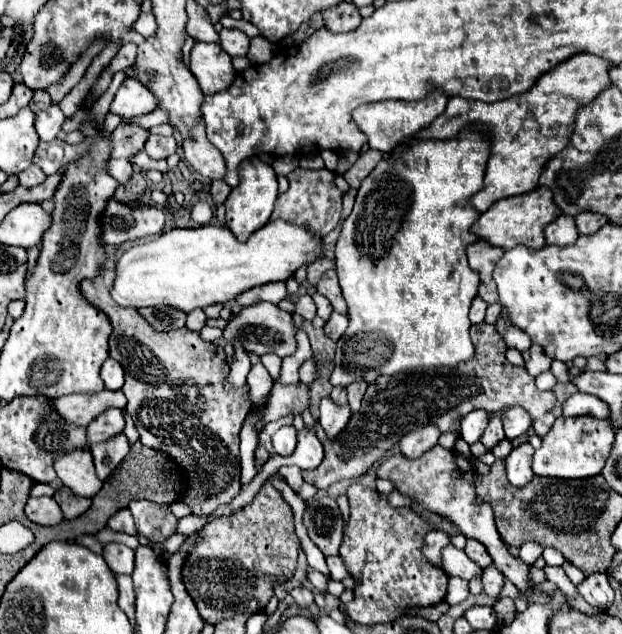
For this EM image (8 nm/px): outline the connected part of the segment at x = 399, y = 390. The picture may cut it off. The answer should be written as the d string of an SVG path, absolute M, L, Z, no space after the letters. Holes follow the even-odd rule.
M472 325L470 337L476 349L474 357L456 365L454 369L414 369L414 375L412 371L404 371L392 377L378 377L372 385L368 385L362 397L362 409L350 417L344 433L334 439L322 437L326 457L316 469L302 471L304 481L316 485L318 489L328 489L336 481L362 477L376 461L392 451L406 433L412 433L424 425L436 425L440 433L460 433L460 419L474 409L496 413L500 409L518 405L534 419L532 427L536 435L544 437L554 424L550 409L556 403L556 395L552 391L540 391L534 385L534 377L530 377L524 367L516 367L506 361L506 343L496 331L496 325ZM476 383L480 389L476 389Z

